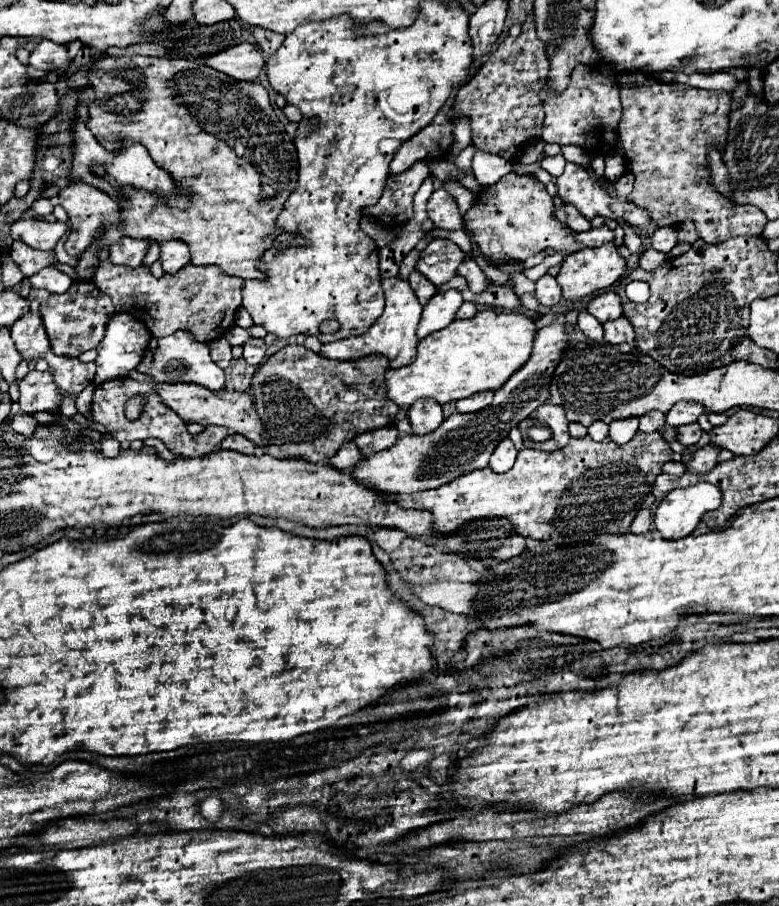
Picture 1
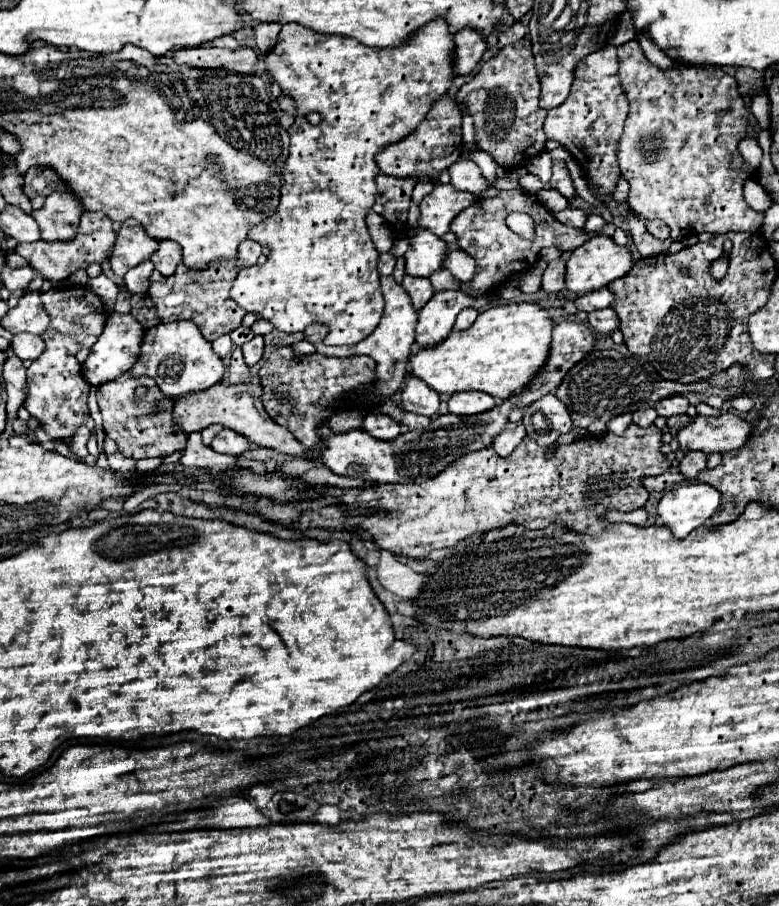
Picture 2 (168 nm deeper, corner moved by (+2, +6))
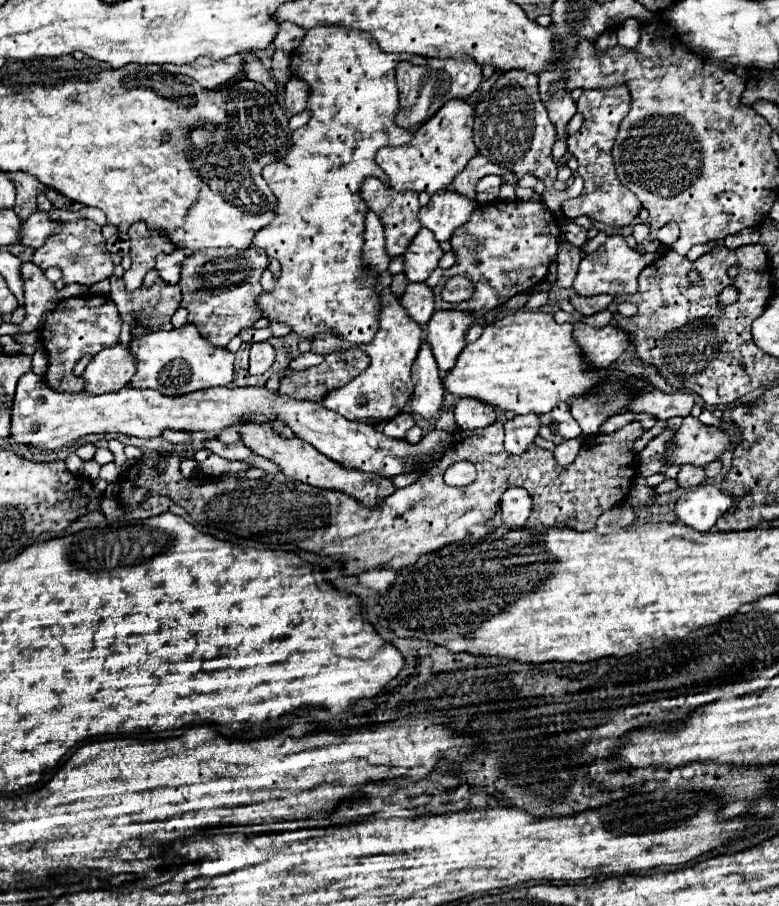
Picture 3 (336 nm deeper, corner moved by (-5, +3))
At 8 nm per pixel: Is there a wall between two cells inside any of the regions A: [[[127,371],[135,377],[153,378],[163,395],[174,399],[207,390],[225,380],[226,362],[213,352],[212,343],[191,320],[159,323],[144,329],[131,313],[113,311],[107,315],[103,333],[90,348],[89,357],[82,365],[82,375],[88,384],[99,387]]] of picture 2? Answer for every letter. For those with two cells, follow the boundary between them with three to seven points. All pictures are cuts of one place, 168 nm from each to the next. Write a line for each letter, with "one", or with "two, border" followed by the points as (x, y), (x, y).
A: two, border (146, 329), (142, 337), (138, 357), (130, 371)

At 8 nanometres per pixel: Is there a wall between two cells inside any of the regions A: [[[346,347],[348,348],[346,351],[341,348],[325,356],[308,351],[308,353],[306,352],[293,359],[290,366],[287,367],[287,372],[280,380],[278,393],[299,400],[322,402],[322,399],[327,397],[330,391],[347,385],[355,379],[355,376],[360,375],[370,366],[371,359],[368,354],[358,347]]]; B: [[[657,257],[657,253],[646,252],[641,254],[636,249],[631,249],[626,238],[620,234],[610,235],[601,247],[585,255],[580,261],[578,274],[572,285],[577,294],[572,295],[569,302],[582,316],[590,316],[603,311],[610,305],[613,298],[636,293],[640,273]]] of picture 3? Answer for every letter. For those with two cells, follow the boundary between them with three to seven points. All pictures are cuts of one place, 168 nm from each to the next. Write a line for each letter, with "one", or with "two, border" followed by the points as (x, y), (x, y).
A: two, border (324, 356), (314, 366), (296, 371), (287, 371)
B: two, border (577, 294), (589, 296), (606, 293), (613, 297)

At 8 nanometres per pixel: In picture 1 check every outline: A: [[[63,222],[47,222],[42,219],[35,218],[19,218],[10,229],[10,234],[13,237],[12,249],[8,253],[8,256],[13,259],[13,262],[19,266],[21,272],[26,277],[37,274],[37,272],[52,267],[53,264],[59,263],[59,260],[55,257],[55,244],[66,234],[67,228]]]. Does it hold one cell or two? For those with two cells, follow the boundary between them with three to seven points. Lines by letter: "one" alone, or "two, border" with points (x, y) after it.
A: two, border (13, 241), (24, 241), (30, 247), (52, 251)

